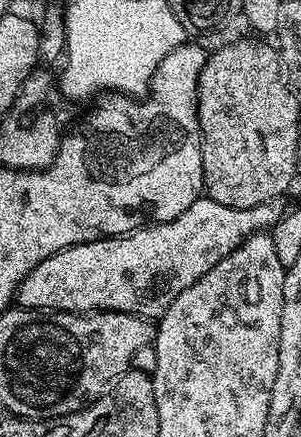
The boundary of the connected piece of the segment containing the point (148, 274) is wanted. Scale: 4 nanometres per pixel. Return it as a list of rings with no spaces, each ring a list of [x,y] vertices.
[[[200,197],[193,201],[193,205],[189,205],[189,209],[185,209],[185,213],[181,213],[181,217],[168,223],[152,223],[129,235],[98,239],[92,243],[61,249],[61,253],[45,257],[37,269],[27,274],[17,292],[18,302],[23,302],[20,304],[24,308],[36,311],[120,311],[158,321],[163,318],[172,301],[182,291],[189,289],[189,285],[205,277],[205,273],[209,273],[217,261],[229,257],[229,253],[233,253],[233,249],[240,247],[251,235],[270,232],[277,220],[285,214],[283,202],[282,198],[277,198],[261,205],[253,205],[249,209],[233,209],[229,205],[221,205],[221,201]]]

